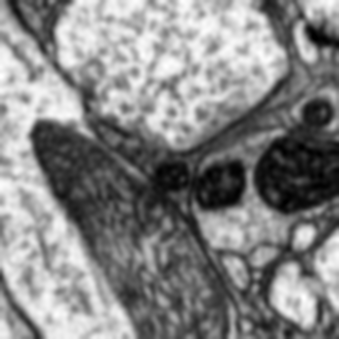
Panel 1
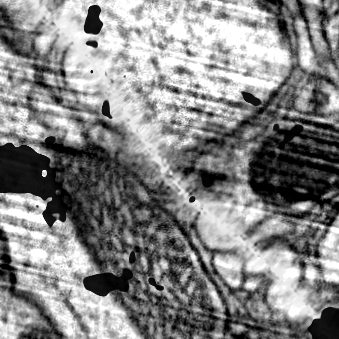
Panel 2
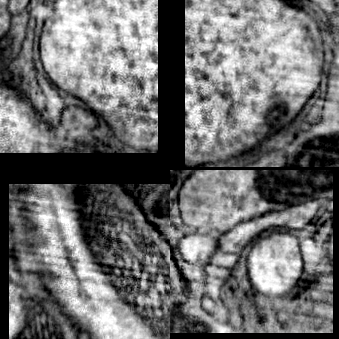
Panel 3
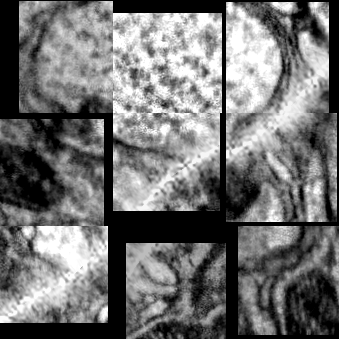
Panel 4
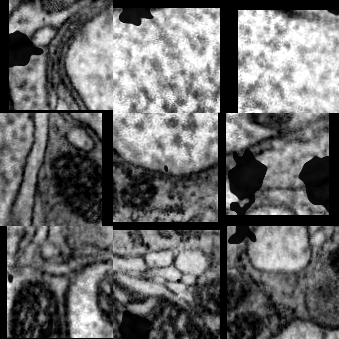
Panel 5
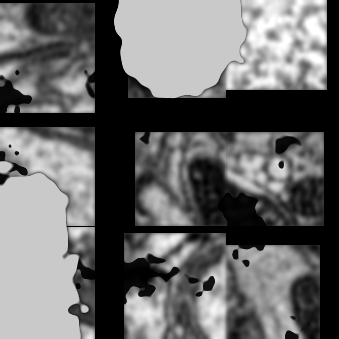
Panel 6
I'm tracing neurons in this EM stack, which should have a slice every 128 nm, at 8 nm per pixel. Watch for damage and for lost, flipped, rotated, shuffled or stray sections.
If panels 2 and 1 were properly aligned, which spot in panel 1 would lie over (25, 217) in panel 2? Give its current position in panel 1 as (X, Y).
(19, 210)

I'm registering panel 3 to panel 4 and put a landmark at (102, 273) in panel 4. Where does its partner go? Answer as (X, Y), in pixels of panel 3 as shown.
(214, 281)

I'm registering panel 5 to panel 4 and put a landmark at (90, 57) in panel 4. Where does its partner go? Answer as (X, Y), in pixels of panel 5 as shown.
(284, 71)

